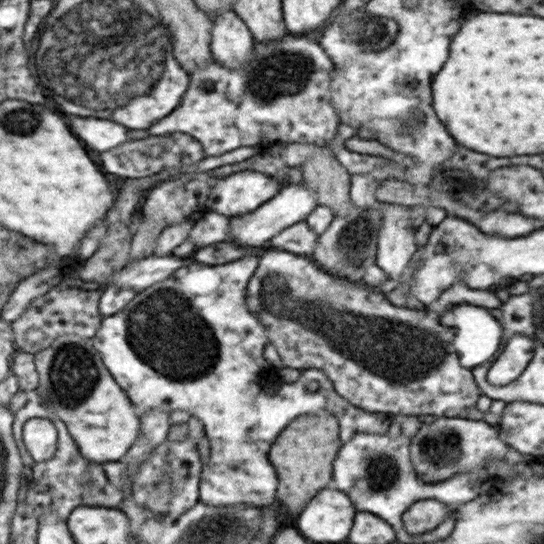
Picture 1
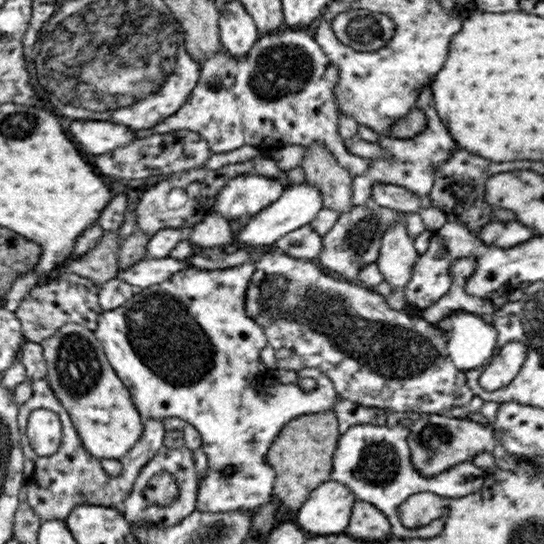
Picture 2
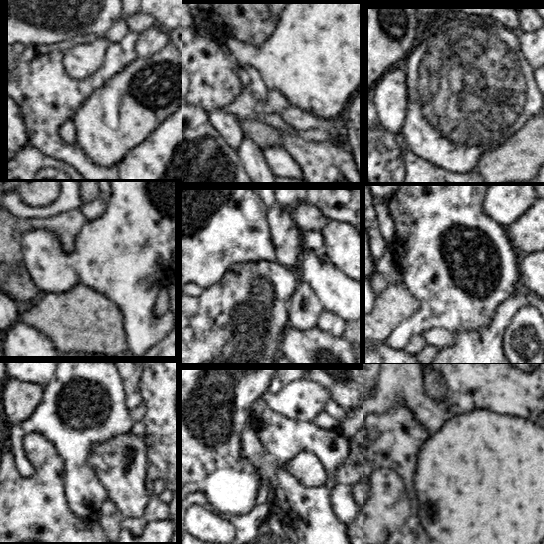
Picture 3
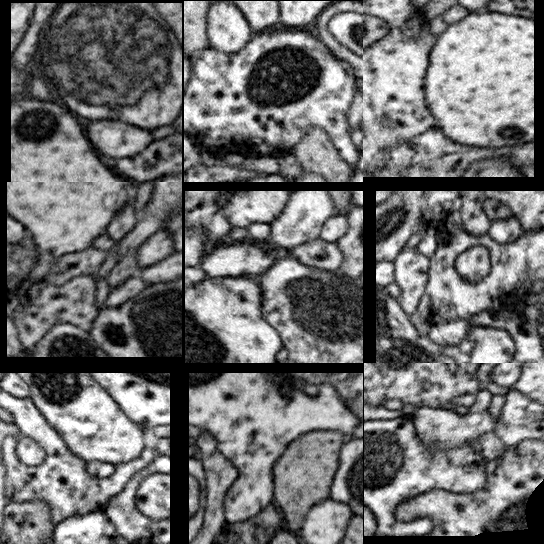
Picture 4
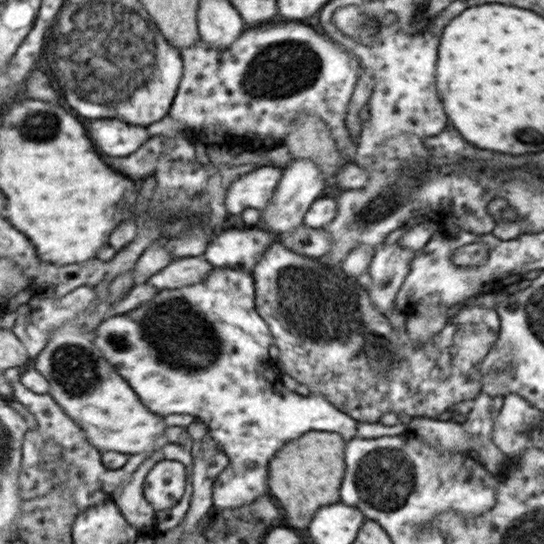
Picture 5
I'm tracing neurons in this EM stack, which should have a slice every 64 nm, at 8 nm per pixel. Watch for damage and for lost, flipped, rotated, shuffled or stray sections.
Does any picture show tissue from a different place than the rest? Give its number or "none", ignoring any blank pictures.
none

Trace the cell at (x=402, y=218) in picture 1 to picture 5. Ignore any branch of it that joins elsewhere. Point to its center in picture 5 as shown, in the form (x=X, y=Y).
(x=389, y=268)

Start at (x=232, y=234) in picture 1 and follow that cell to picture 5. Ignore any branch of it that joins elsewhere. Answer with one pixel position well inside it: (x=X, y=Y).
(x=302, y=183)

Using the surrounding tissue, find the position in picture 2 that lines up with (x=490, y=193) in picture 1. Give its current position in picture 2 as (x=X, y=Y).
(x=491, y=200)

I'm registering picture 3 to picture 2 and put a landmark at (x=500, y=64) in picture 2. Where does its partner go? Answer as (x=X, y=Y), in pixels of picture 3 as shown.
(x=507, y=469)

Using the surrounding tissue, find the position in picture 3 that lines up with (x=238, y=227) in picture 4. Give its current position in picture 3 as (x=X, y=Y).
(x=321, y=239)

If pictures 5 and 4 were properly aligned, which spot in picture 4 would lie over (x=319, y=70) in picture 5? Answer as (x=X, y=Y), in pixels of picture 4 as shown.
(x=318, y=77)

